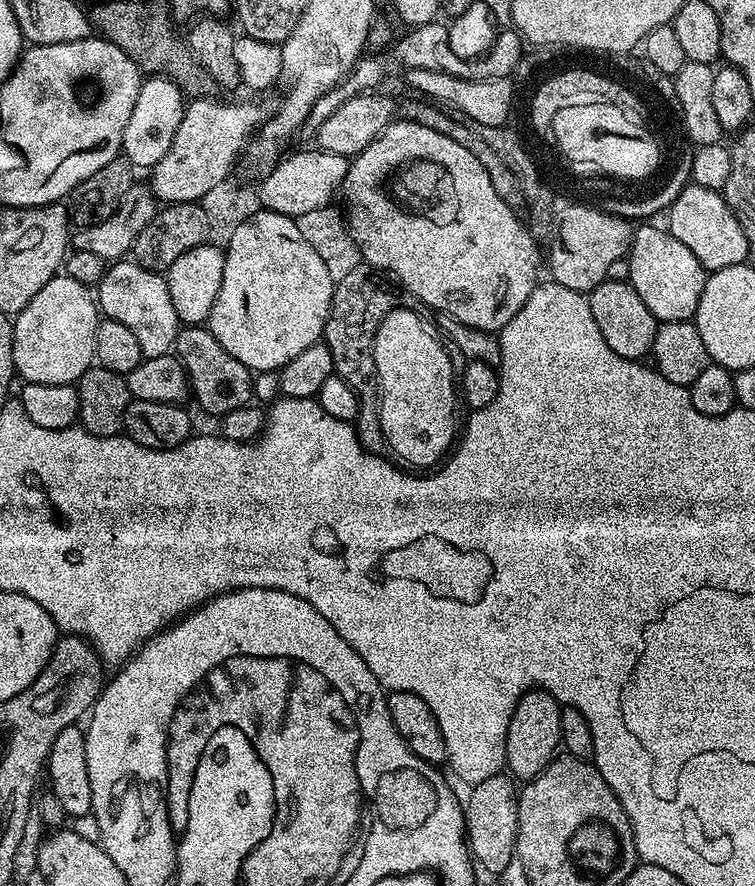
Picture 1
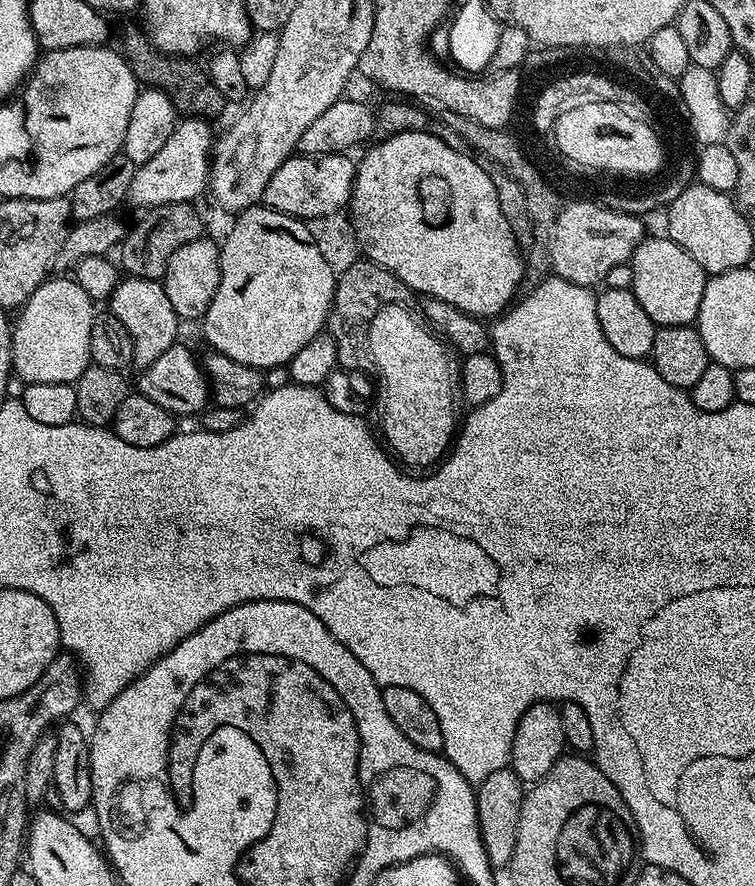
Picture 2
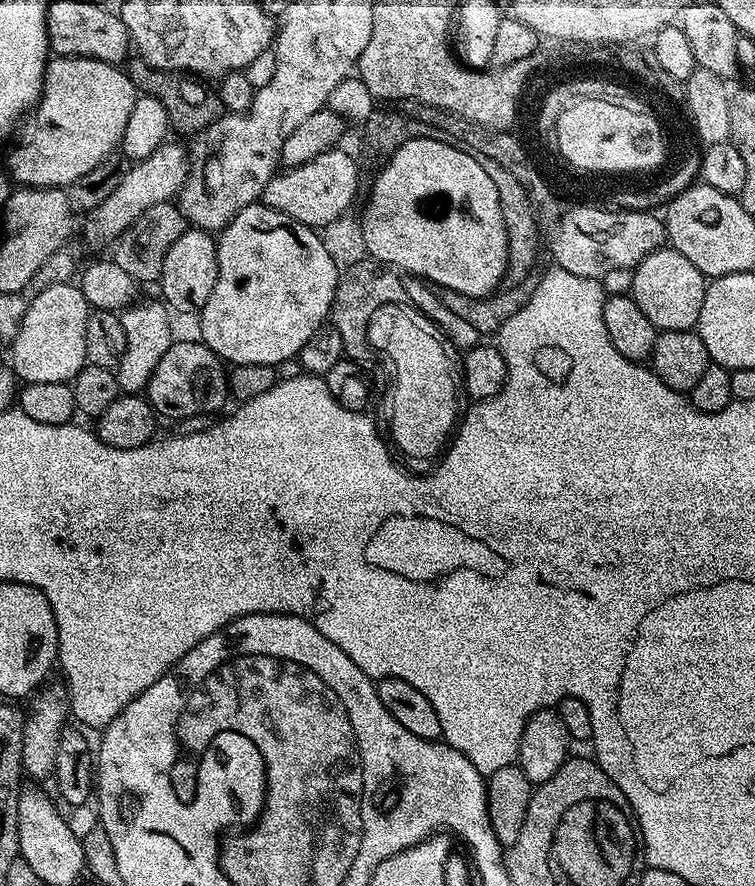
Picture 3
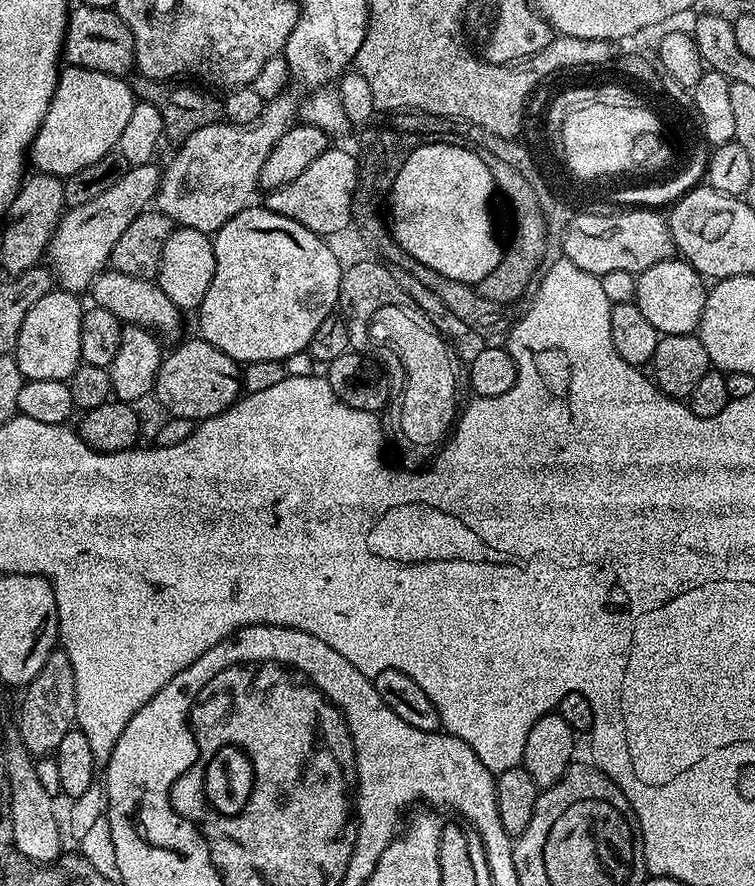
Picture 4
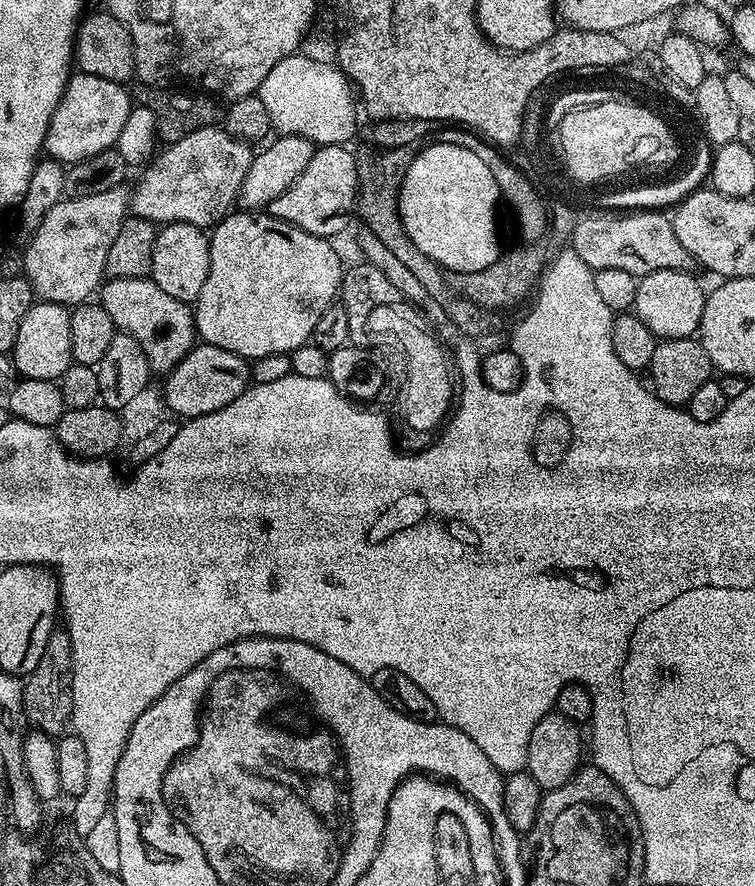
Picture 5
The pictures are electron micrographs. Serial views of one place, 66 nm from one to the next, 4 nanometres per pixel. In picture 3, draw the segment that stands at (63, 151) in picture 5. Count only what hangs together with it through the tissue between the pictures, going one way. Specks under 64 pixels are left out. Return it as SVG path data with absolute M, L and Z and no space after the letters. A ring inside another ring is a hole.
M77 56L49 59L44 70L44 90L36 101L34 111L19 129L20 145L8 156L7 171L11 179L17 185L29 188L67 189L68 185L82 178L82 174L94 170L102 158L113 155L120 148L120 139L126 130L126 121L130 119L130 110L134 110L137 95L136 87L130 82L123 67Z

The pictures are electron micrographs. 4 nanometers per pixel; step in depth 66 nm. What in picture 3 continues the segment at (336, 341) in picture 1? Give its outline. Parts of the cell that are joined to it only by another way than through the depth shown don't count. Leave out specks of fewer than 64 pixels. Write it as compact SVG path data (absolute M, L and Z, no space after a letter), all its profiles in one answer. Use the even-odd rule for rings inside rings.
M367 258L345 267L339 273L332 299L330 323L338 330L338 335L342 338L344 355L347 359L364 362L367 358L368 352L370 353L368 343L370 318L374 310L387 304L408 304L404 281L391 267L381 264L379 260Z

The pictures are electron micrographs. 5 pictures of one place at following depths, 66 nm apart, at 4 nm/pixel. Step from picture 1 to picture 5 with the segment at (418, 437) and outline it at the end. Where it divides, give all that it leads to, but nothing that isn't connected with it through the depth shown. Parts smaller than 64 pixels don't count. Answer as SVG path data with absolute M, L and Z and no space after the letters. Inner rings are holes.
M377 306L370 310L366 327L376 336L389 336L400 343L404 351L404 372L408 375L408 381L404 384L404 420L416 432L435 433L445 423L458 392L454 360L449 349L447 352L443 348L445 345L441 337L432 331L428 321L411 306Z

